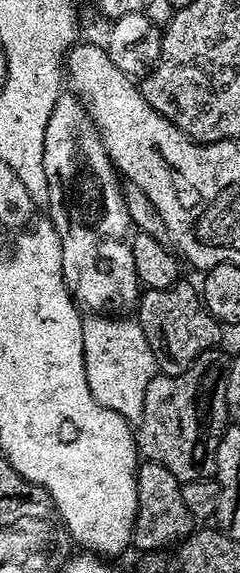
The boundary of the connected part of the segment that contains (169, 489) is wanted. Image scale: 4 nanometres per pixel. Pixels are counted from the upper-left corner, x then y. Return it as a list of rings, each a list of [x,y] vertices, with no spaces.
[[[143,461],[138,467],[138,507],[134,517],[133,545],[142,552],[162,552],[165,546],[173,547],[182,539],[189,536],[195,529],[196,519],[190,515],[188,508],[184,508],[184,496],[182,495],[182,483],[168,468],[164,468],[155,462]]]

